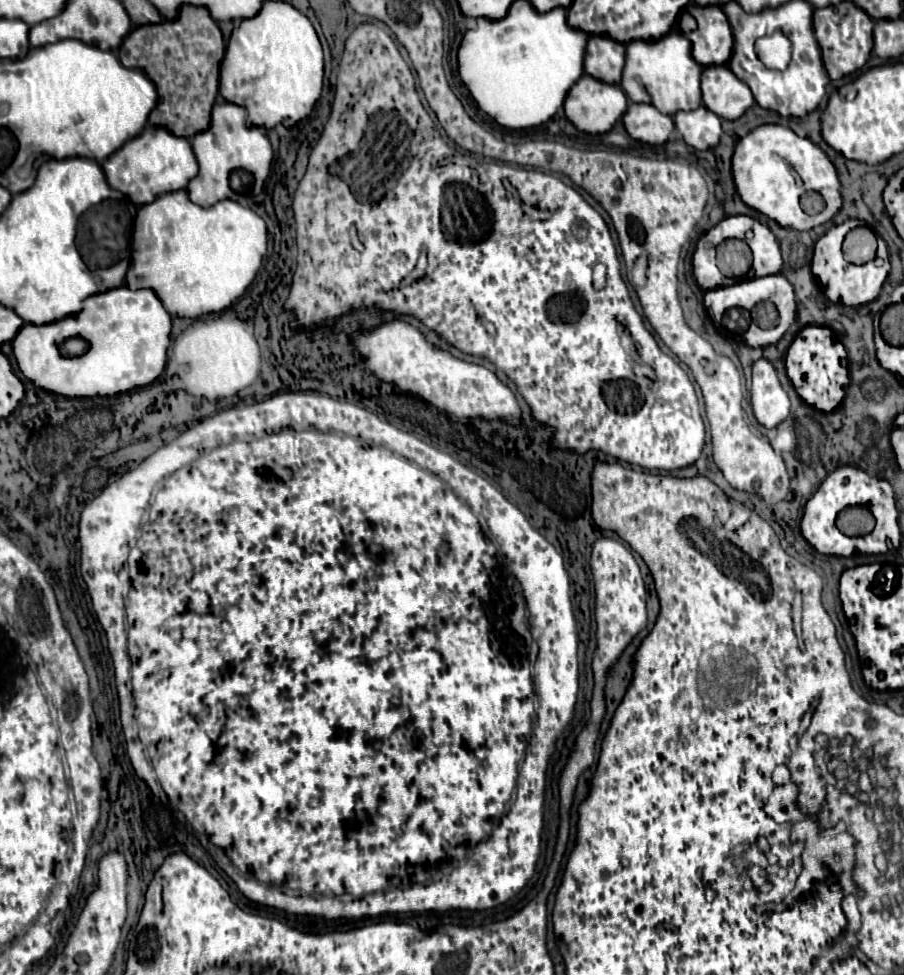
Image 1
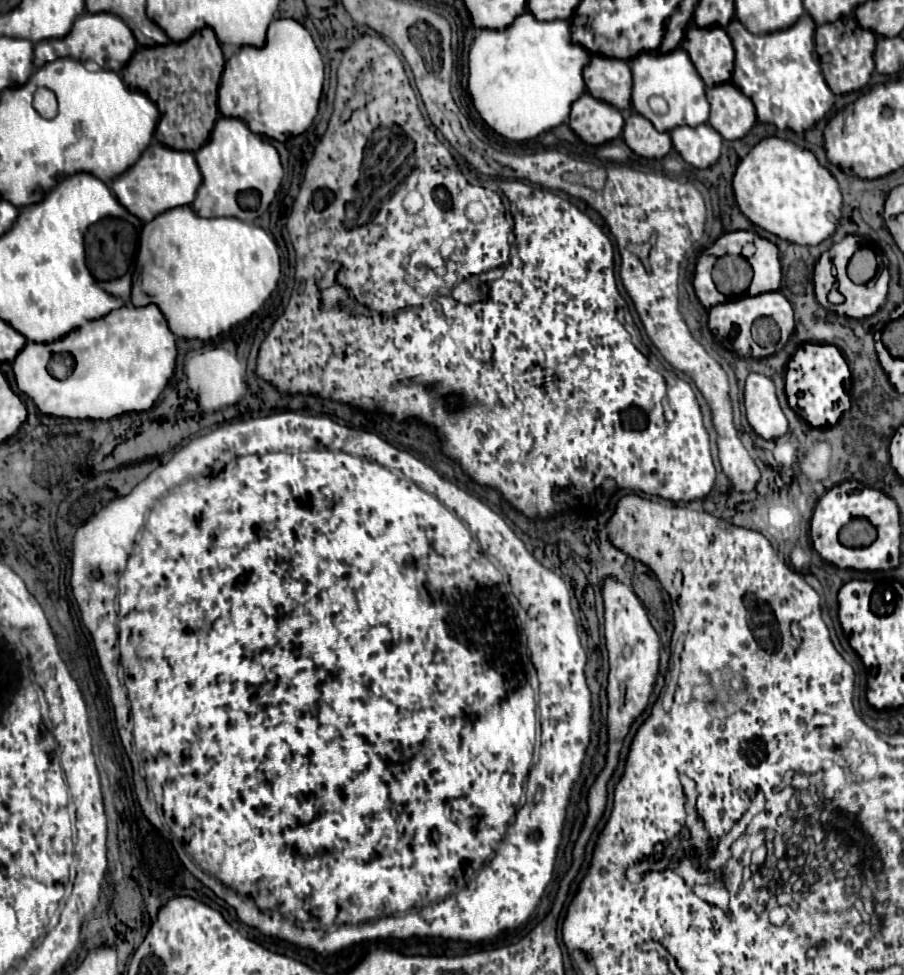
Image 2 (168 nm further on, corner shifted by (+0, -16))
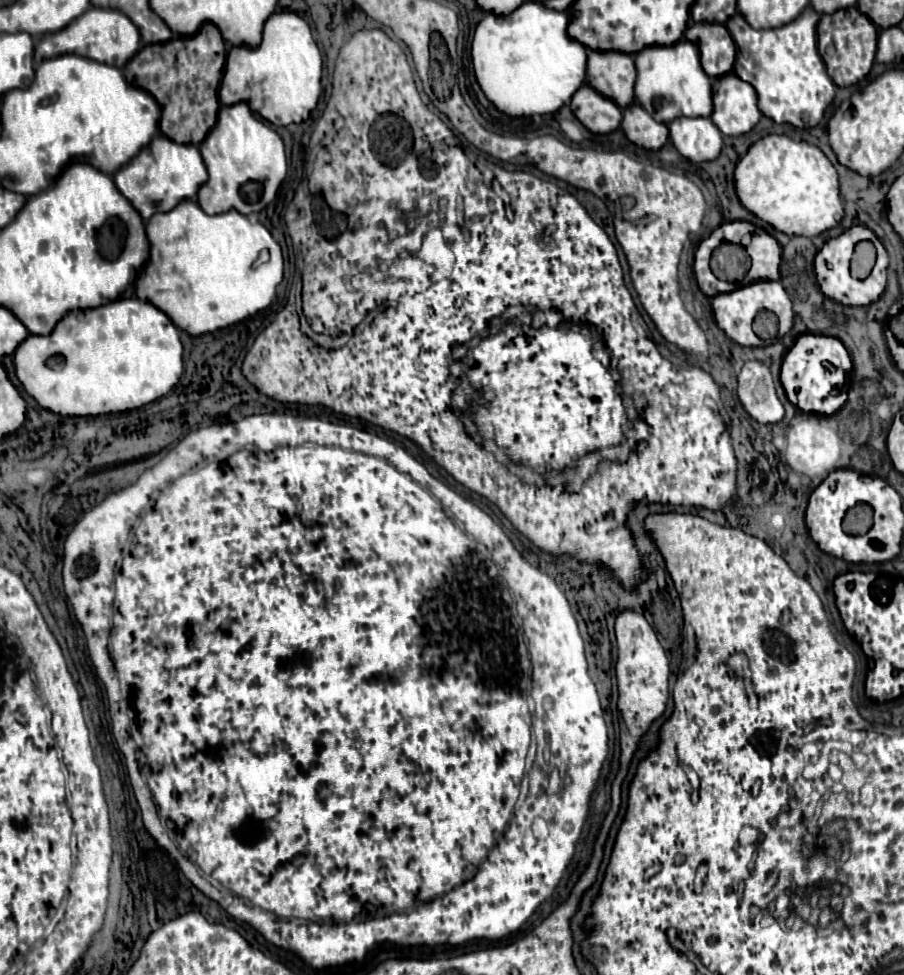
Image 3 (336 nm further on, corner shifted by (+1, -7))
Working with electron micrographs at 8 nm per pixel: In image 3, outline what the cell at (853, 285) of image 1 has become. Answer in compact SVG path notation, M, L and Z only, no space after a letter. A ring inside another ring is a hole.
M856 225L856 227L850 227L845 230L840 237L836 239L830 239L826 241L826 245L818 251L816 259L814 259L814 271L816 271L816 277L818 277L818 285L822 289L822 293L836 301L842 303L842 305L850 305L850 307L868 307L870 303L874 303L882 291L886 289L886 267L888 267L888 255L886 255L886 249L881 240L864 225ZM868 240L873 243L878 251L878 257L873 267L872 273L864 279L864 281L858 281L858 279L852 279L850 275L850 255L854 250L854 245L858 241Z

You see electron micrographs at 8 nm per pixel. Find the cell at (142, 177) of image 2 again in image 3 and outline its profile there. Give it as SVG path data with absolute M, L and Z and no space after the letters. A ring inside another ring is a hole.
M156 135L126 167L114 175L116 187L130 199L134 209L148 221L154 213L174 209L182 199L194 199L202 183L206 183L208 171L196 145L180 145L164 135Z

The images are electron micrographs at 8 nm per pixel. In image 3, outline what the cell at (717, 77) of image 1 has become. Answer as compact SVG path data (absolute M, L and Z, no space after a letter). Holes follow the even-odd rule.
M728 73L714 85L714 111L710 119L730 137L748 133L762 117L756 105L756 91L738 75Z

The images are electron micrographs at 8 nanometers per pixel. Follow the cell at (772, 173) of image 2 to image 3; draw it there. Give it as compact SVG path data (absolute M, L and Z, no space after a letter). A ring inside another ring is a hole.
M766 135L748 149L736 165L736 195L750 213L786 235L816 237L836 227L844 217L844 203L840 199L838 173L834 165L818 147L806 141L794 141L788 135Z

